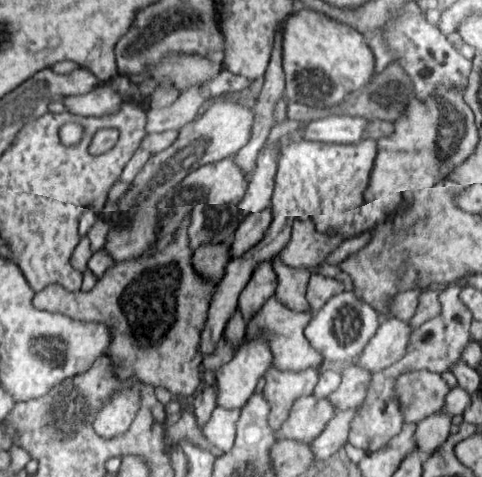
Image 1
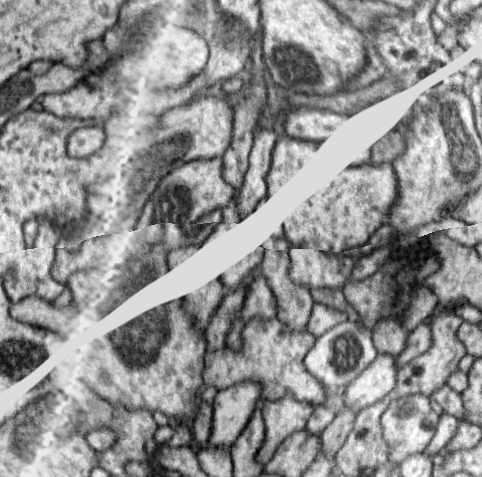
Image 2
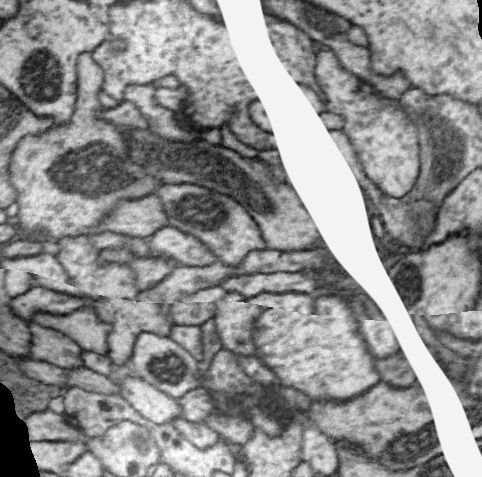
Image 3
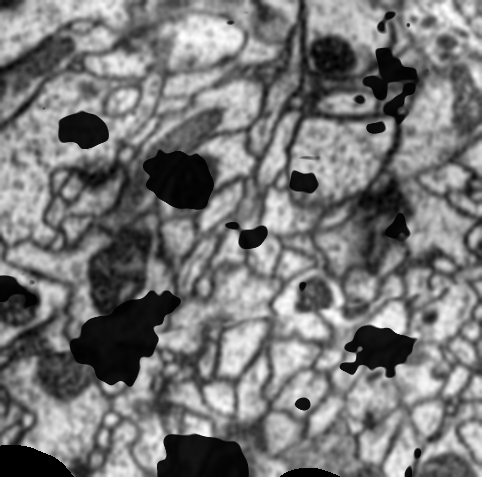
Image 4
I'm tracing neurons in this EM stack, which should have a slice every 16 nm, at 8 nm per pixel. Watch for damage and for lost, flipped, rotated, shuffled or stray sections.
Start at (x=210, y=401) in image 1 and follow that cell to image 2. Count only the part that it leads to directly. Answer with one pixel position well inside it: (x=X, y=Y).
(x=204, y=419)

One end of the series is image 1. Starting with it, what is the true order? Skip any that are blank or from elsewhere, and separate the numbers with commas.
1, 4, 2, 3

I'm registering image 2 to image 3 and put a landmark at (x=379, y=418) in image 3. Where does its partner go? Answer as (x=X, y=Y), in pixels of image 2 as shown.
(x=428, y=173)

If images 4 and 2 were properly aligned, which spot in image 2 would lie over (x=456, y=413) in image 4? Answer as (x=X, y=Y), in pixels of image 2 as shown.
(x=445, y=464)

